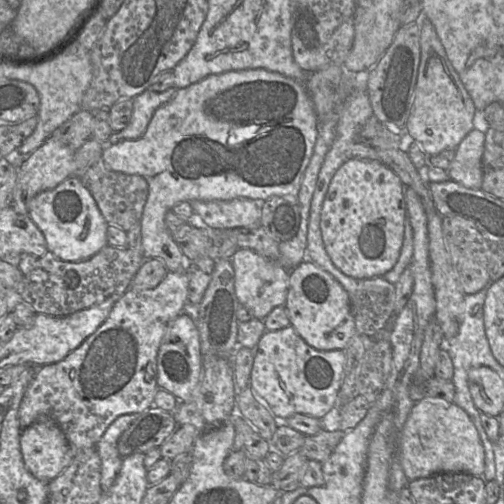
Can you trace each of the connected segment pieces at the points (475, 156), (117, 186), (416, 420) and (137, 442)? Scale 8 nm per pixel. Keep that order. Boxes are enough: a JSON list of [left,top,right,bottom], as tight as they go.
[[447,128,485,189],[80,157,149,232],[397,401,485,481],[117,406,177,458]]

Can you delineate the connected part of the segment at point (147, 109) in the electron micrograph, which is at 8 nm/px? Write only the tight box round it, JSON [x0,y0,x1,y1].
[108,87,177,144]

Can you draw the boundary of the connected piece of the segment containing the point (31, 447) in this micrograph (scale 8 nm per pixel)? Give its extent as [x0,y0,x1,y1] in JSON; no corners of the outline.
[20,417,75,482]

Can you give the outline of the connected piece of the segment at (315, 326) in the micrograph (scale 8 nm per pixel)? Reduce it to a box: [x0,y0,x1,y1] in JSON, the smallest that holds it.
[284,259,355,350]

